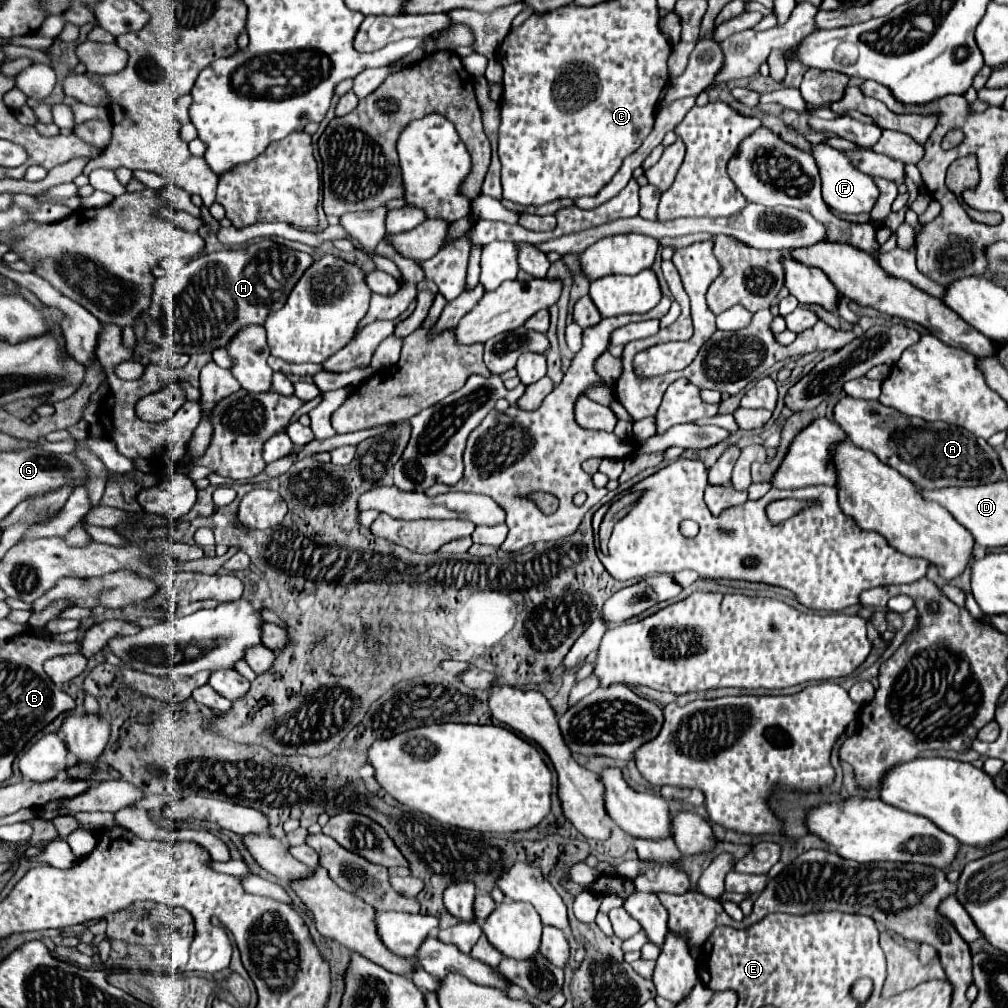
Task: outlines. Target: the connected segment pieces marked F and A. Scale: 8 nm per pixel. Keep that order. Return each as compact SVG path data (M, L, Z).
M814 144L812 152L814 152L816 164L820 168L822 196L826 200L826 204L838 212L844 212L844 214L868 214L868 212L872 212L872 208L880 196L880 190L878 190L874 178L856 170L850 162L846 162L846 156L842 152L838 152L826 144Z
M846 396L834 406L834 422L848 434L852 444L874 452L884 464L918 484L920 490L992 484L1000 480L1004 472L996 450L984 438L946 422L908 418L878 400L856 400Z

